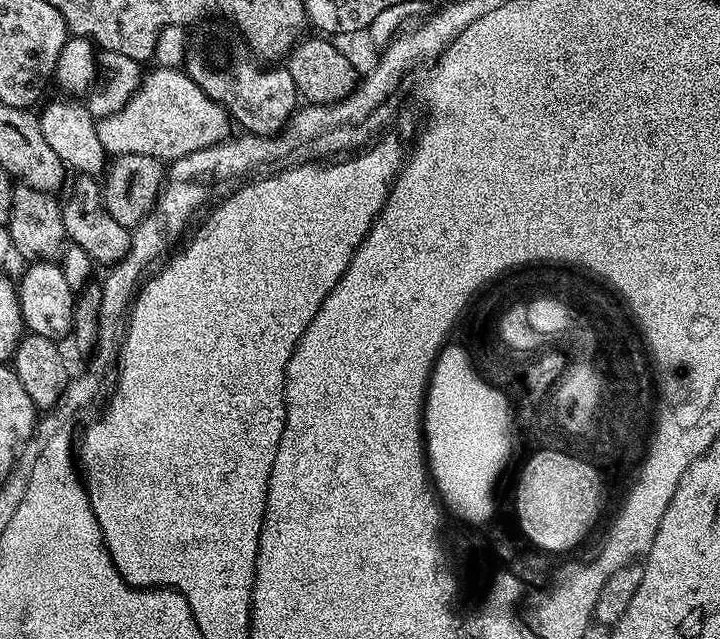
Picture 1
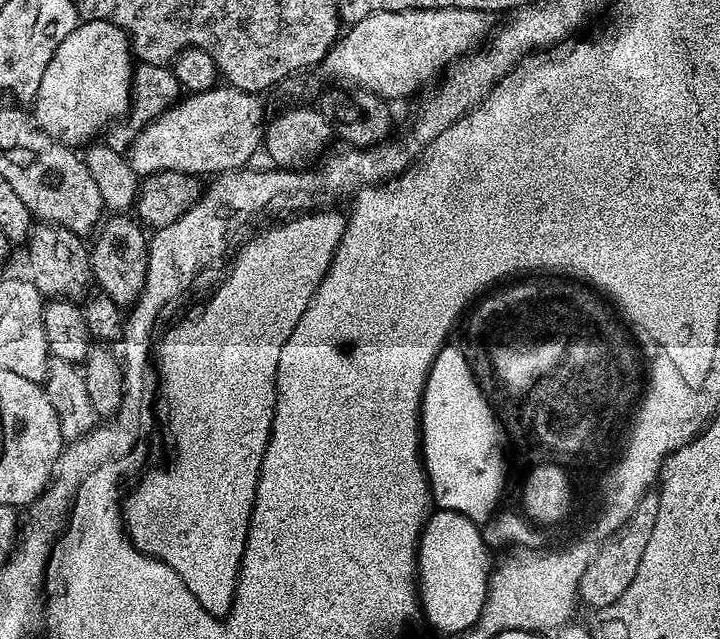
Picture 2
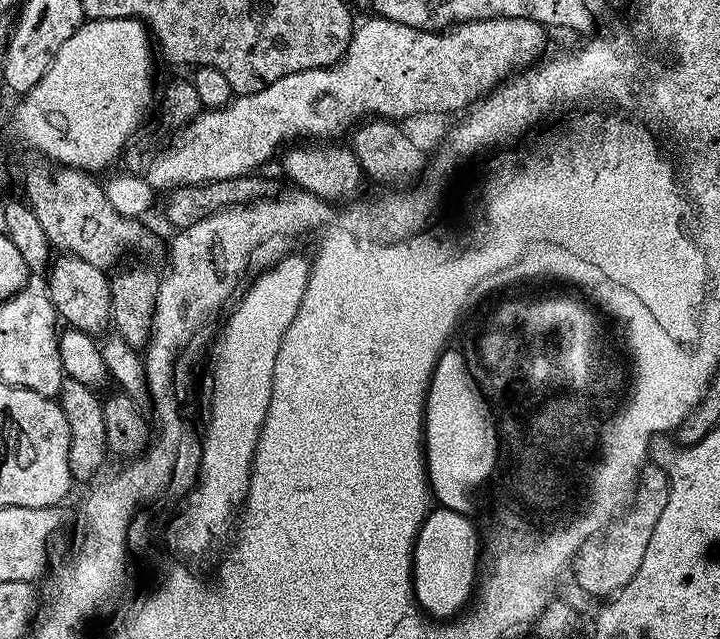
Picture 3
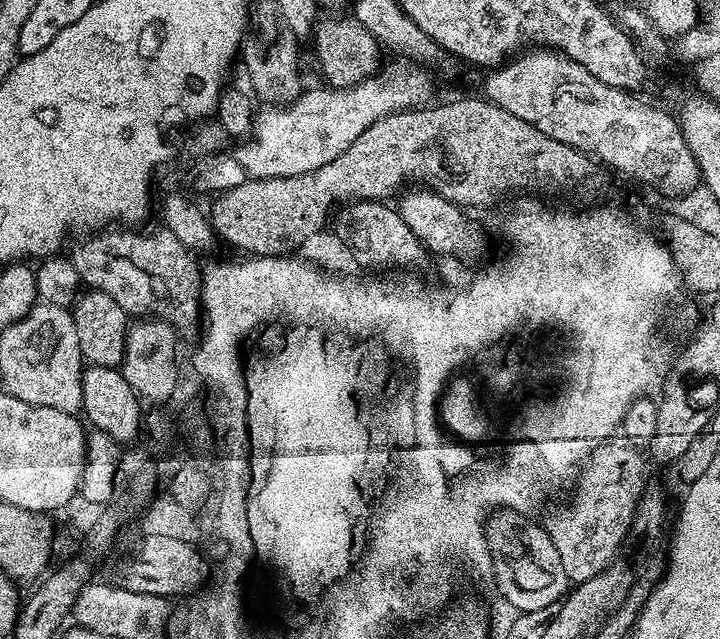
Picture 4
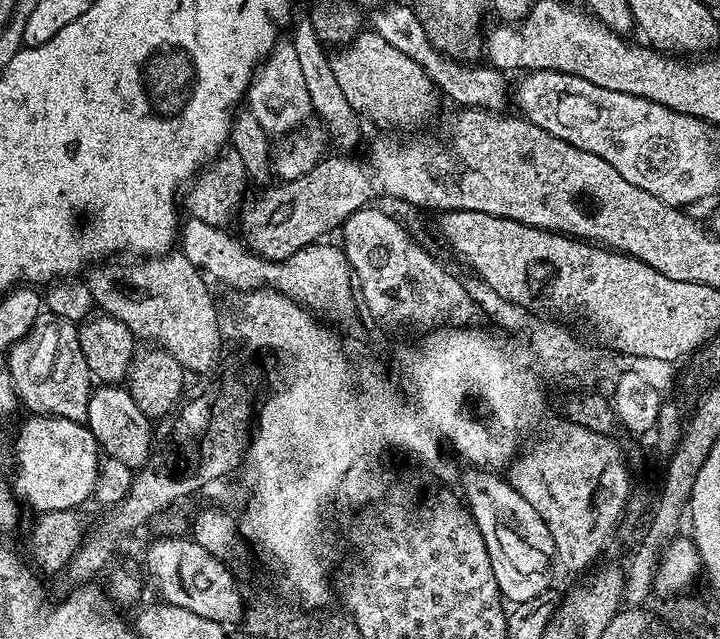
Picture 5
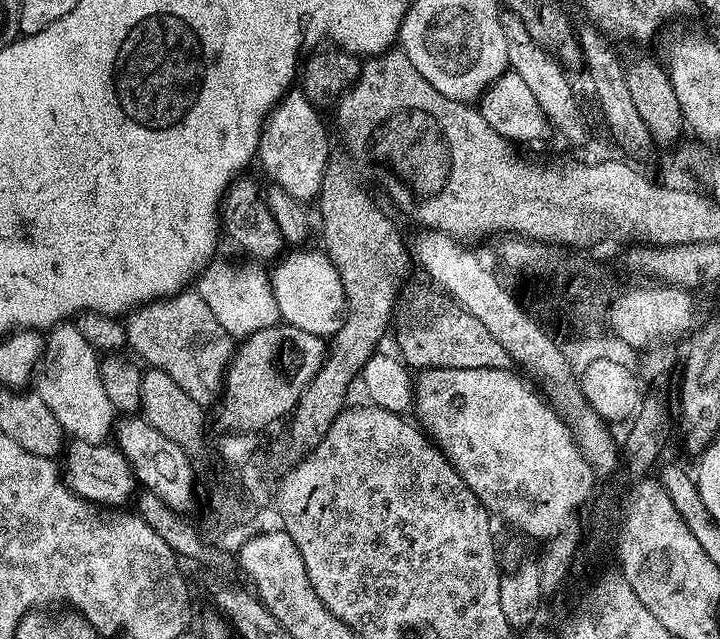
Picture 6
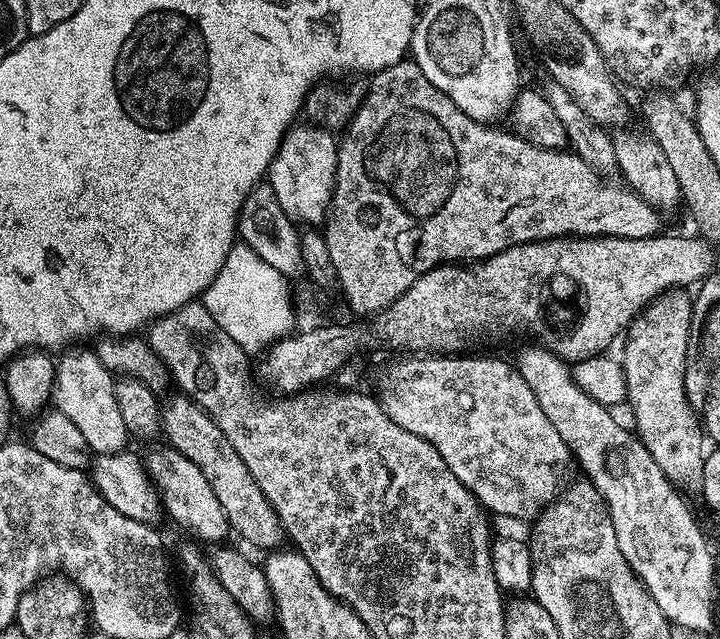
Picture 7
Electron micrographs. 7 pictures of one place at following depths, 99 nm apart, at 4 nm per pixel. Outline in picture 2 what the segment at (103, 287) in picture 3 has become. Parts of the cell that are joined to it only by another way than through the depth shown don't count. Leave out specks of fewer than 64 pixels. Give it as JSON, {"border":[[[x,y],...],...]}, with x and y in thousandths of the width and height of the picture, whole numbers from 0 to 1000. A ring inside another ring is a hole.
{"border":[[[56,347],[46,355],[36,377],[40,426],[38,430],[57,463],[106,473],[124,455],[122,444],[129,443],[128,404],[124,383],[117,380],[113,371],[79,351]]]}

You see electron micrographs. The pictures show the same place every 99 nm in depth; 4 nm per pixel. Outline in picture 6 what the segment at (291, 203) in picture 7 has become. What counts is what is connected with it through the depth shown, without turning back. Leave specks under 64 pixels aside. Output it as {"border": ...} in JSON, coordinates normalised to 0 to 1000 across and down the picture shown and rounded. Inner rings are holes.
{"border":[[[401,141],[375,171],[369,192],[361,203],[358,254],[361,250],[368,266],[379,275],[381,288],[411,315],[425,316],[440,308],[456,264],[456,207],[439,177],[439,167],[421,141]]]}

